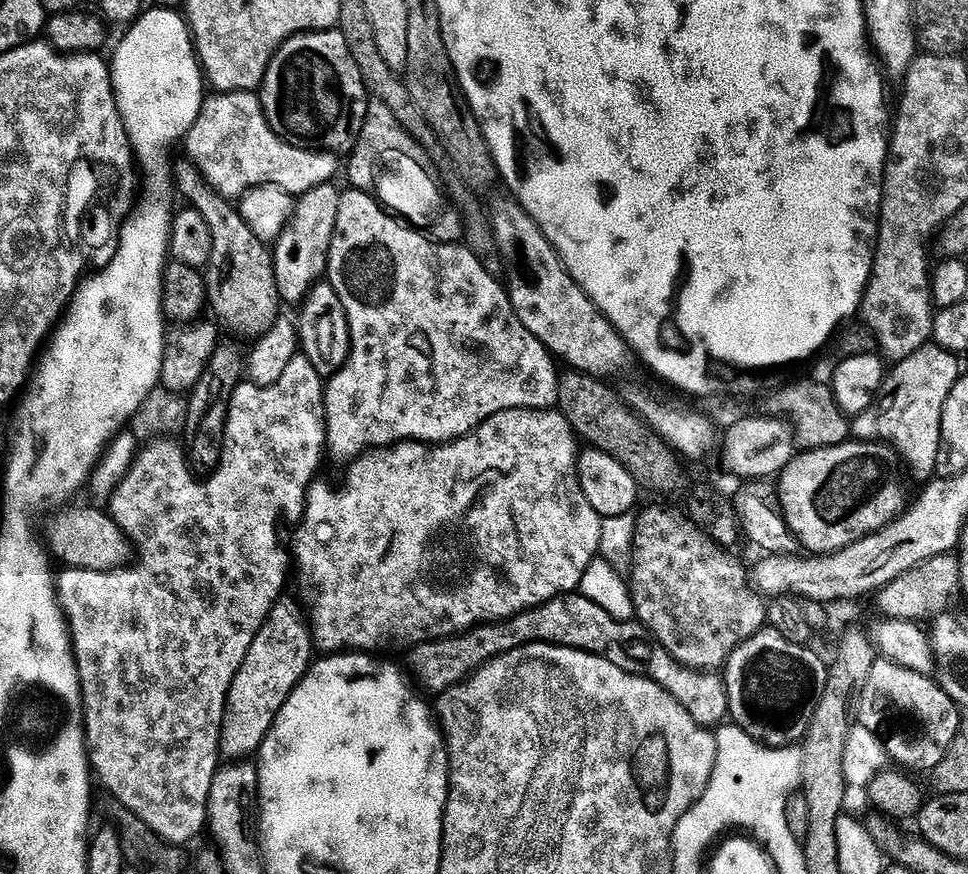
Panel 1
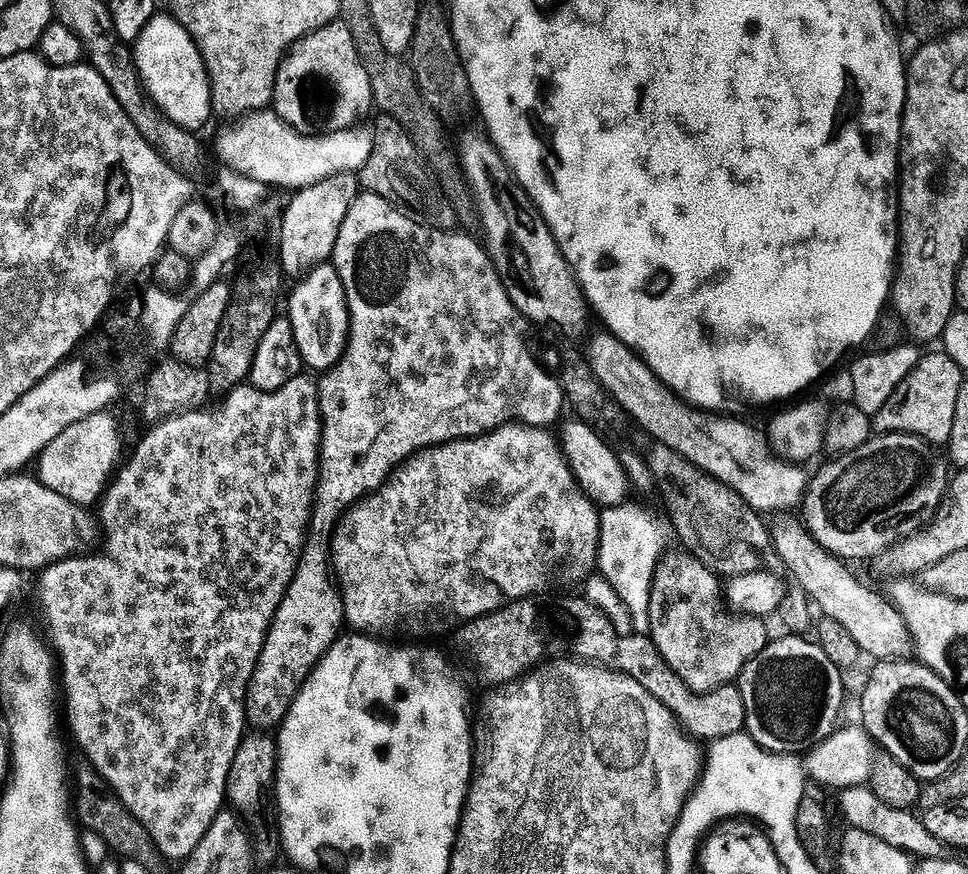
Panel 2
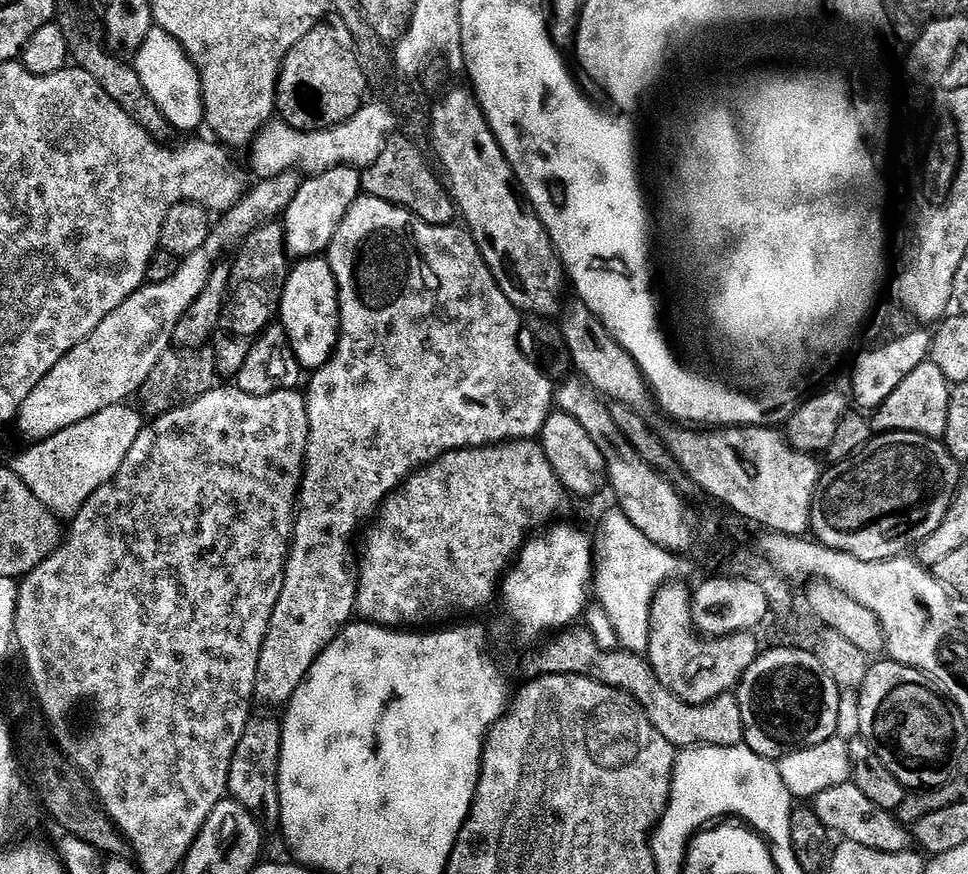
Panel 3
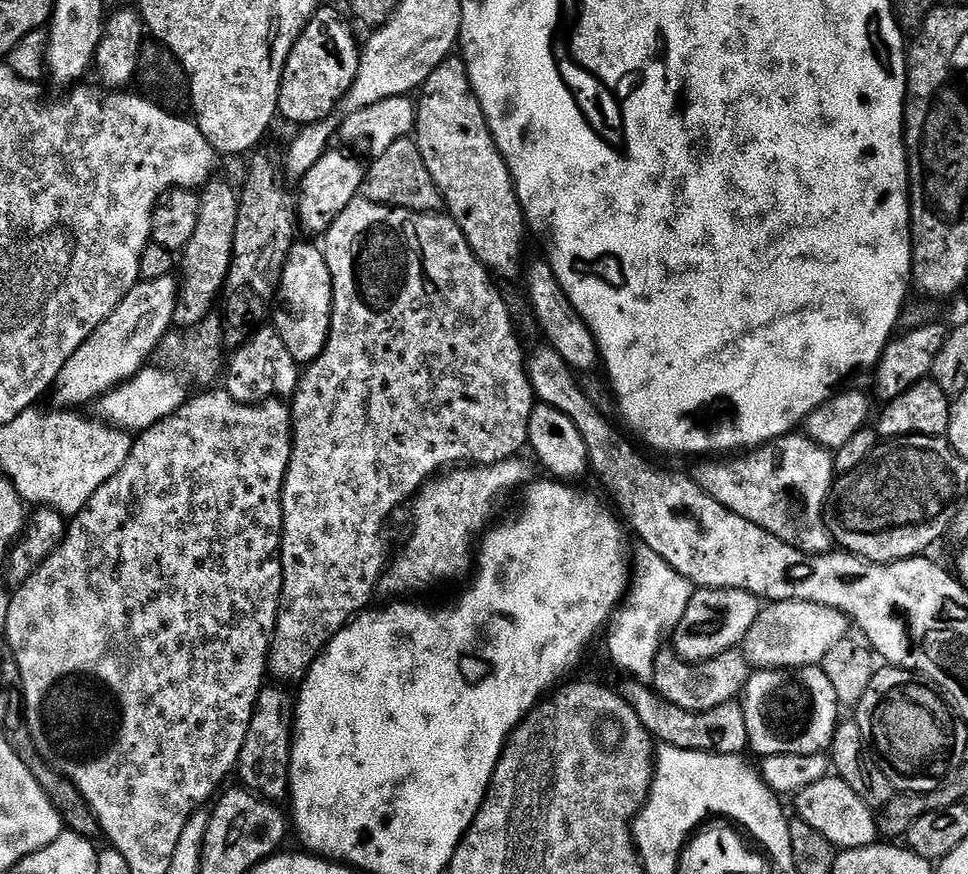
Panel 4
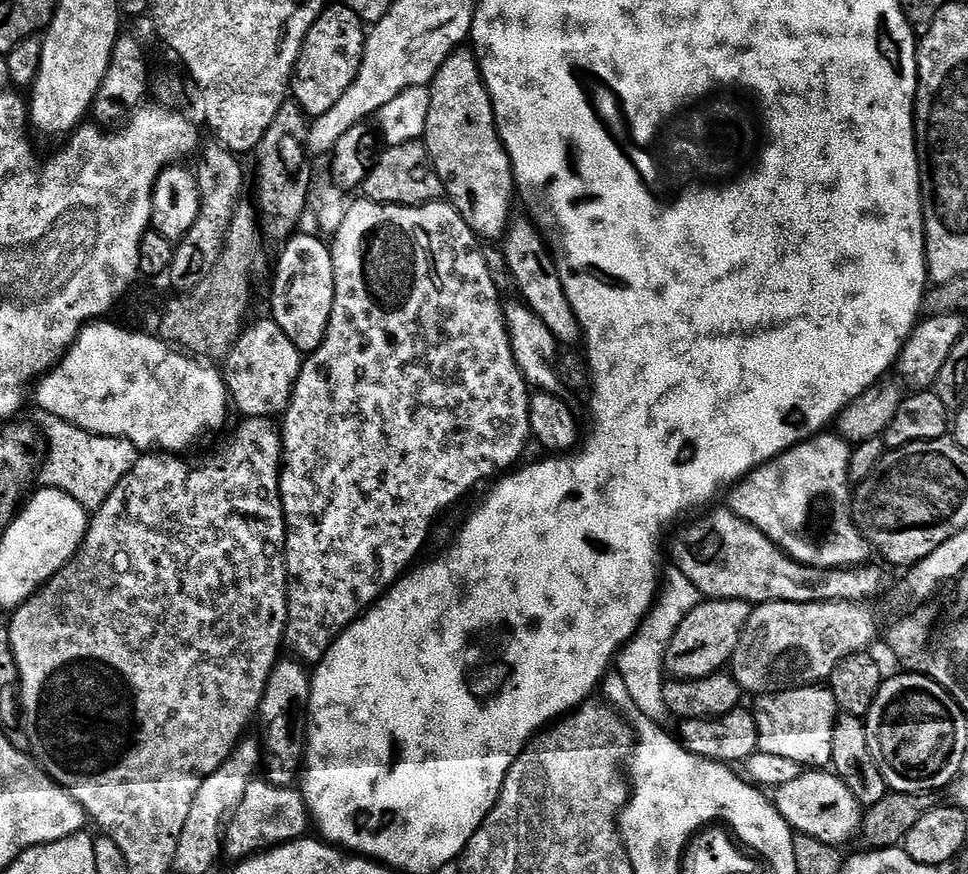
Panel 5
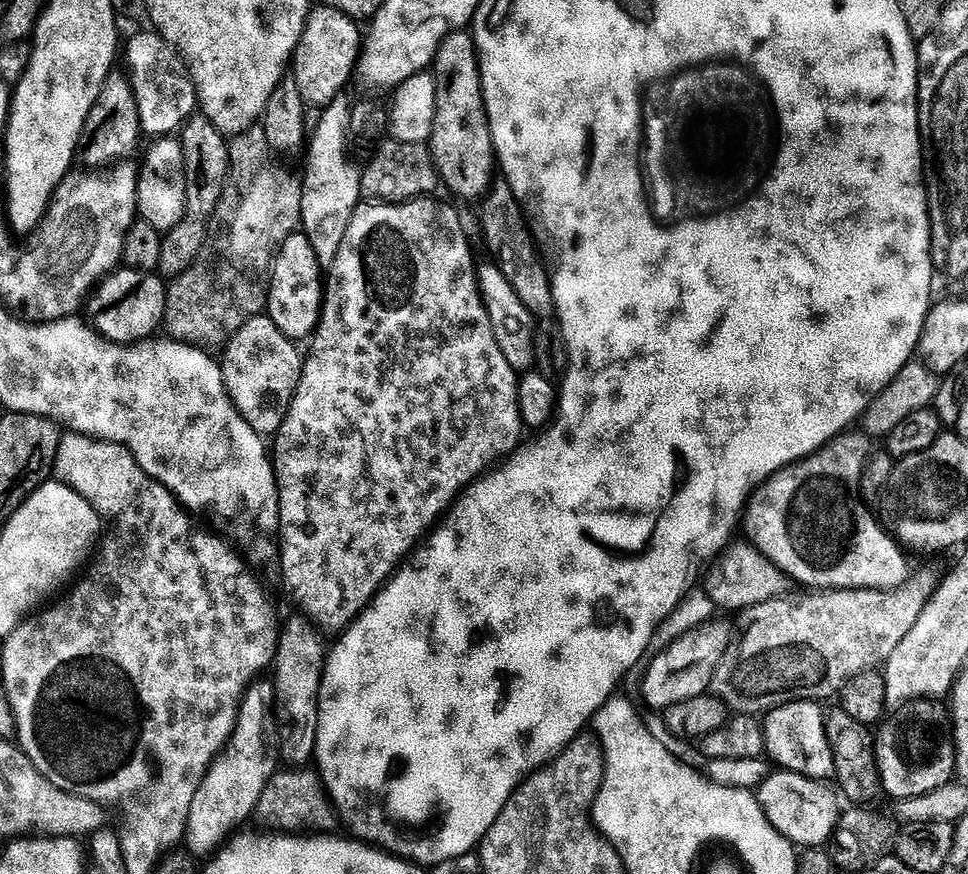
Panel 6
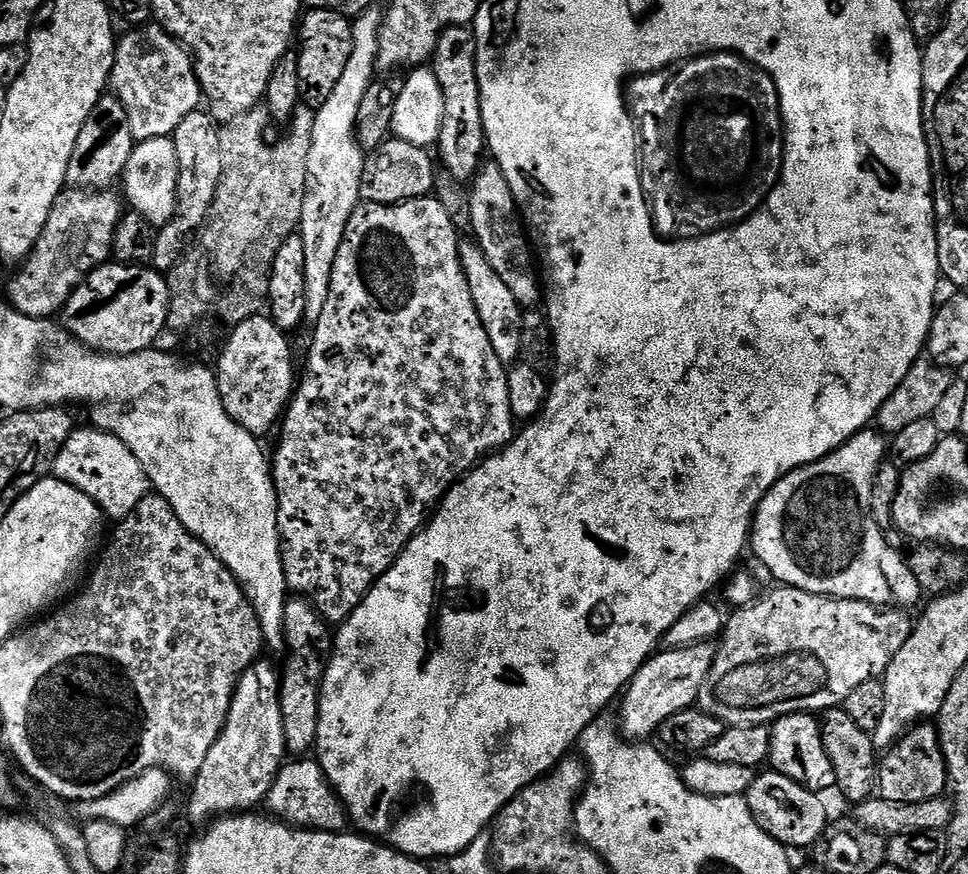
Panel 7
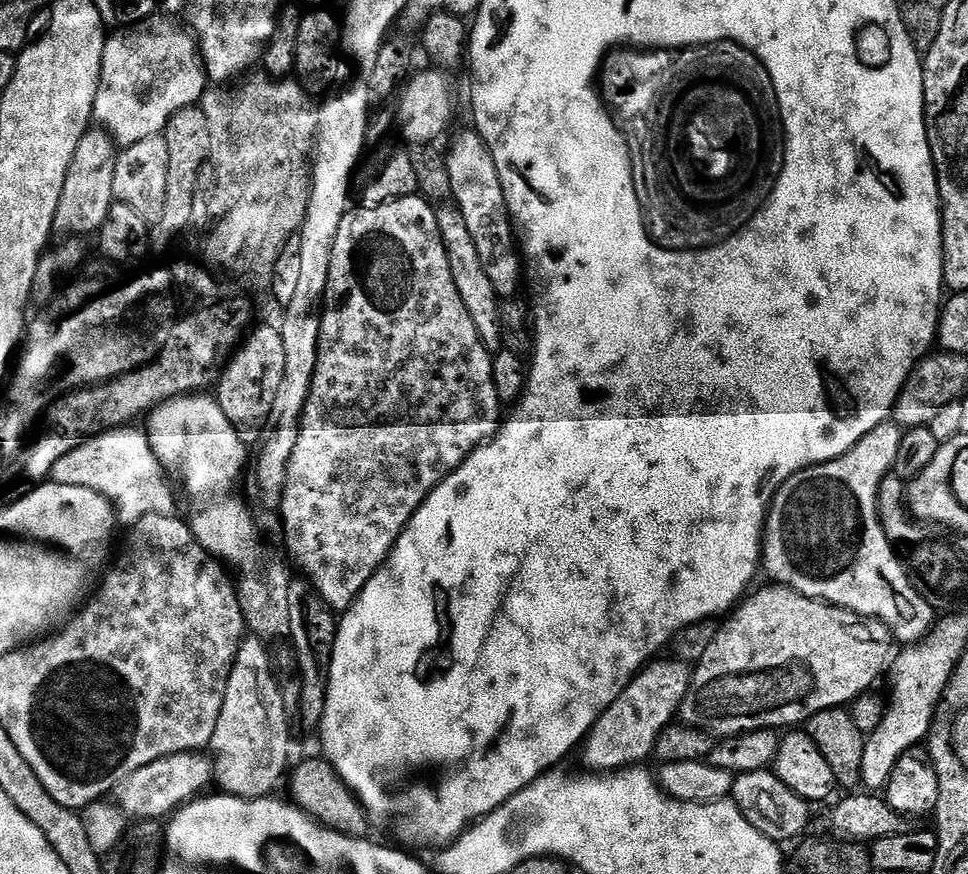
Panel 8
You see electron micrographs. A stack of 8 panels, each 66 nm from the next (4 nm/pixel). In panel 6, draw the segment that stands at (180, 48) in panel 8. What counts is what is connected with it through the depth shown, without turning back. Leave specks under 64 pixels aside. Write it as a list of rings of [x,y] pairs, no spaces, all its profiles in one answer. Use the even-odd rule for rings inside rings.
[[[147,31],[138,33],[129,42],[126,70],[137,98],[141,129],[150,132],[154,138],[164,138],[179,133],[193,119],[198,108],[196,87],[179,52],[170,47],[159,32]]]

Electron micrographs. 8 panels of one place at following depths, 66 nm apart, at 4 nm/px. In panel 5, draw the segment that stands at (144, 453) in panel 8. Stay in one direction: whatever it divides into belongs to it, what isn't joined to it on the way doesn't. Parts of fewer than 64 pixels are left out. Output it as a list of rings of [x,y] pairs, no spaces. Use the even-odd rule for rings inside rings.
[[[55,418],[45,419],[44,436],[48,439],[48,457],[43,457],[38,476],[43,487],[55,488],[84,505],[95,510],[114,490],[114,486],[128,473],[138,459],[138,449],[128,440],[113,436],[96,436]]]

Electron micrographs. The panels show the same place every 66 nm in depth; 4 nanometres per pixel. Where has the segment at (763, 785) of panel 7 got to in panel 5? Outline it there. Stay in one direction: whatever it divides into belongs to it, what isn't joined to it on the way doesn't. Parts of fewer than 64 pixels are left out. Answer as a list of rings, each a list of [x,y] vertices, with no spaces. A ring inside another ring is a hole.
[[[806,770],[794,780],[775,789],[773,804],[787,822],[789,828],[799,835],[812,837],[826,845],[839,847],[854,834],[852,808],[854,801],[848,788],[835,773],[828,770]]]

